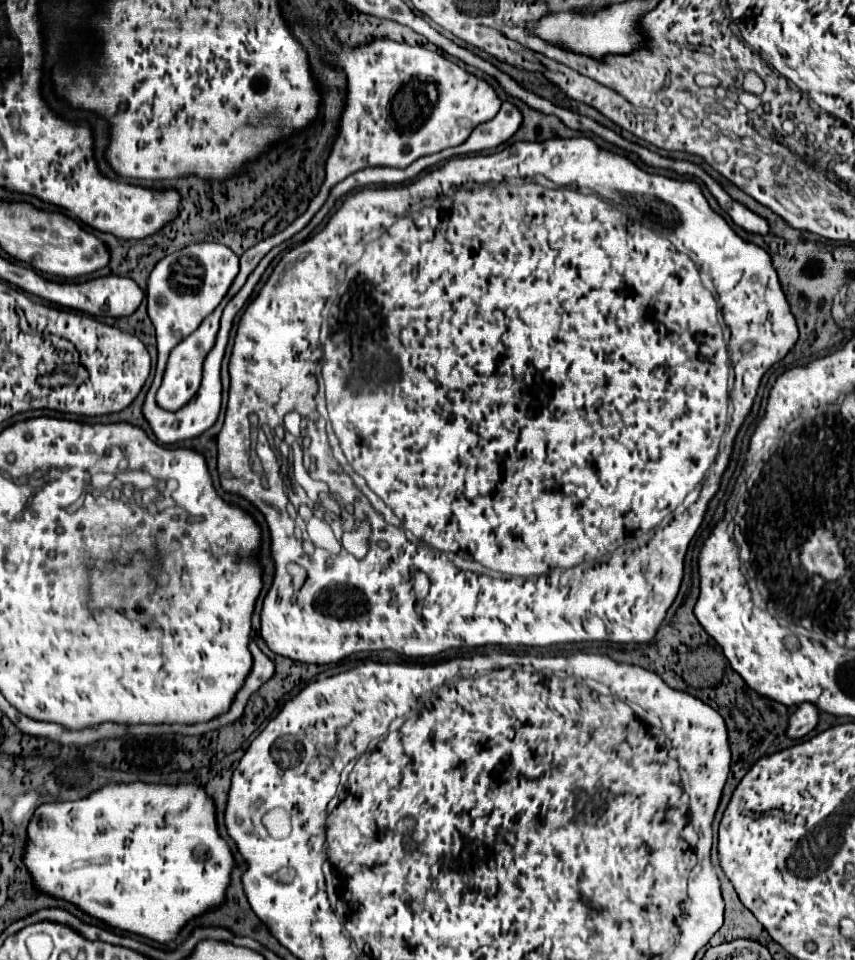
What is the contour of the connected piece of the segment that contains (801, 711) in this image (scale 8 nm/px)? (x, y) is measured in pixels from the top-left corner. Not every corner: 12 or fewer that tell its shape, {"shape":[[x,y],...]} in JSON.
{"shape":[[800,704],[788,736],[802,738],[818,724],[816,704]]}

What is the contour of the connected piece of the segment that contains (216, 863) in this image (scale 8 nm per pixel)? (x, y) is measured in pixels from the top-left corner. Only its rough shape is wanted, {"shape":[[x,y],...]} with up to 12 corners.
{"shape":[[192,784],[44,804],[36,888],[170,942],[234,866]]}

